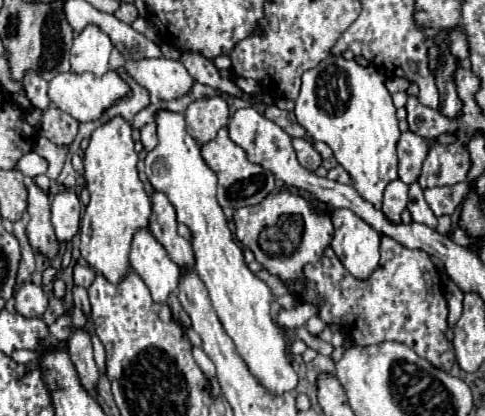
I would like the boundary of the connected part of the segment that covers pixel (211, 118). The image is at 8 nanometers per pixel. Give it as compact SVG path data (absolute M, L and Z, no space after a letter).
M221 97L201 99L187 107L185 111L187 131L197 141L197 145L205 145L215 139L217 131L227 125L229 109Z

